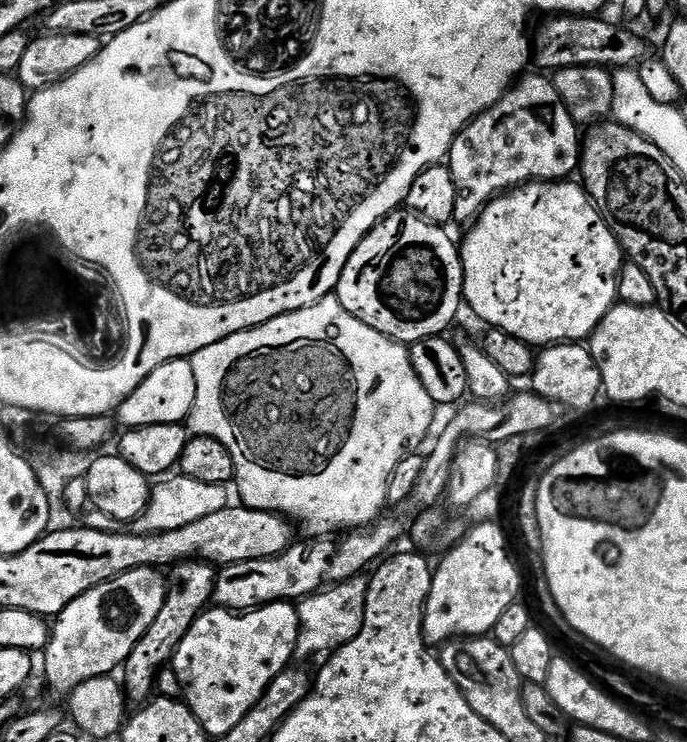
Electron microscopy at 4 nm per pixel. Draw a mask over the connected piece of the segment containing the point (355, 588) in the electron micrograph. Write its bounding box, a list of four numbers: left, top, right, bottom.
[296,574,368,660]

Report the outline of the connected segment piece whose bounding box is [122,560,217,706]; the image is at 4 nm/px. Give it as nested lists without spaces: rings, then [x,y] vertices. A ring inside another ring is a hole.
[[[182,560],[171,565],[167,573],[168,593],[166,602],[162,602],[162,610],[158,610],[158,618],[150,622],[150,630],[142,634],[138,646],[130,654],[130,658],[122,669],[122,687],[133,705],[143,706],[148,703],[157,687],[157,676],[172,663],[172,655],[186,638],[190,626],[194,626],[196,617],[203,614],[213,603],[212,591],[216,585],[217,569],[207,560]]]

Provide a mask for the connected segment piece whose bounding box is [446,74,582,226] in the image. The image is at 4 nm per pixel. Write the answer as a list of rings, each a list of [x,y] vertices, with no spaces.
[[[525,74],[509,88],[508,93],[494,106],[490,106],[481,116],[475,118],[454,138],[452,148],[446,157],[446,167],[454,178],[456,201],[454,202],[453,221],[468,226],[475,221],[487,204],[497,196],[521,184],[529,182],[564,182],[571,172],[580,166],[582,132],[574,122],[570,110],[562,102],[555,83],[547,75]]]

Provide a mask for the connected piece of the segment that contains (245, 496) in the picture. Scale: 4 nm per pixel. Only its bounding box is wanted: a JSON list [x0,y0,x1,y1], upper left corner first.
[186,295,438,538]

